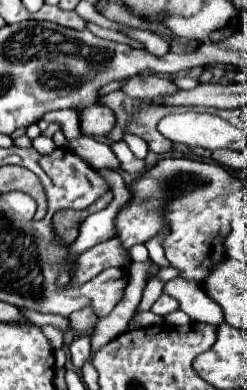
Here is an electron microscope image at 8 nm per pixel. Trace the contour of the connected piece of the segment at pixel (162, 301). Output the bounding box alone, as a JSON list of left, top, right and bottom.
[151,293,179,316]

